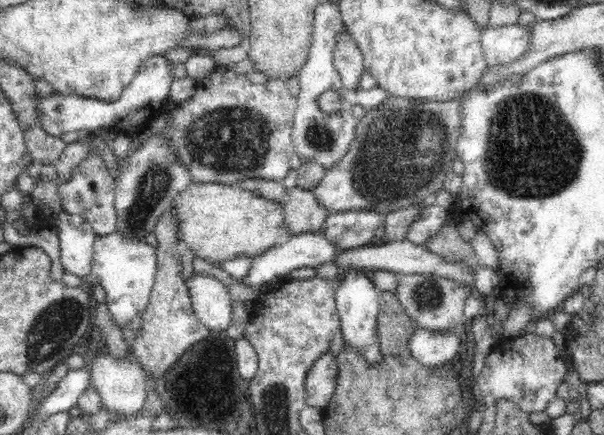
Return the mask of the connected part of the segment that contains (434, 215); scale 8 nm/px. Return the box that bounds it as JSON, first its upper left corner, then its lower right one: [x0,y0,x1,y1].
[406,203,448,246]

